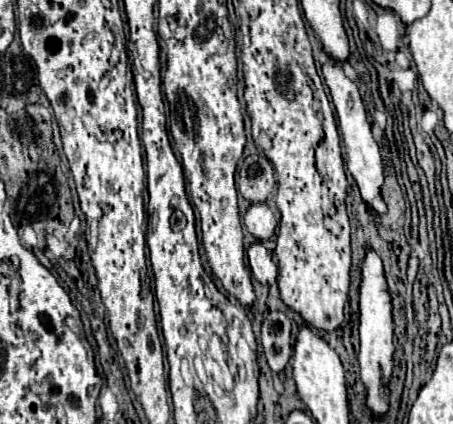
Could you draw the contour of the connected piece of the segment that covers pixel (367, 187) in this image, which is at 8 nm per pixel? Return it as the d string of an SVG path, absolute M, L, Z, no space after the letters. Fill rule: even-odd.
M327 59L327 63L321 67L323 79L327 81L331 95L333 95L333 103L339 115L339 129L343 135L343 143L347 149L347 169L353 175L359 191L361 191L361 199L367 203L367 207L371 211L375 211L377 215L385 215L387 213L387 205L381 197L381 185L383 185L383 161L381 161L381 153L379 147L371 135L371 125L367 123L365 117L365 107L361 103L359 91L355 87L353 81L349 81L341 69L341 65L333 59Z

